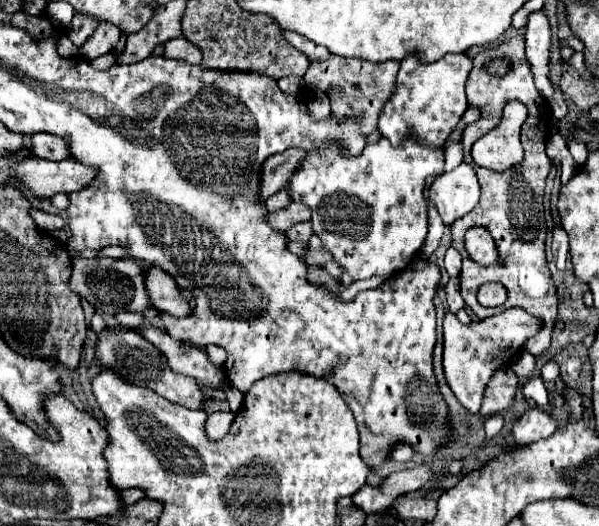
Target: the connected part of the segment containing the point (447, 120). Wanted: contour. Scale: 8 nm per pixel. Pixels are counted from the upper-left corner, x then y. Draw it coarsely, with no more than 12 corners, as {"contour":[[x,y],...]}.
{"contour":[[402,59],[378,131],[443,149],[468,109],[472,59]]}

